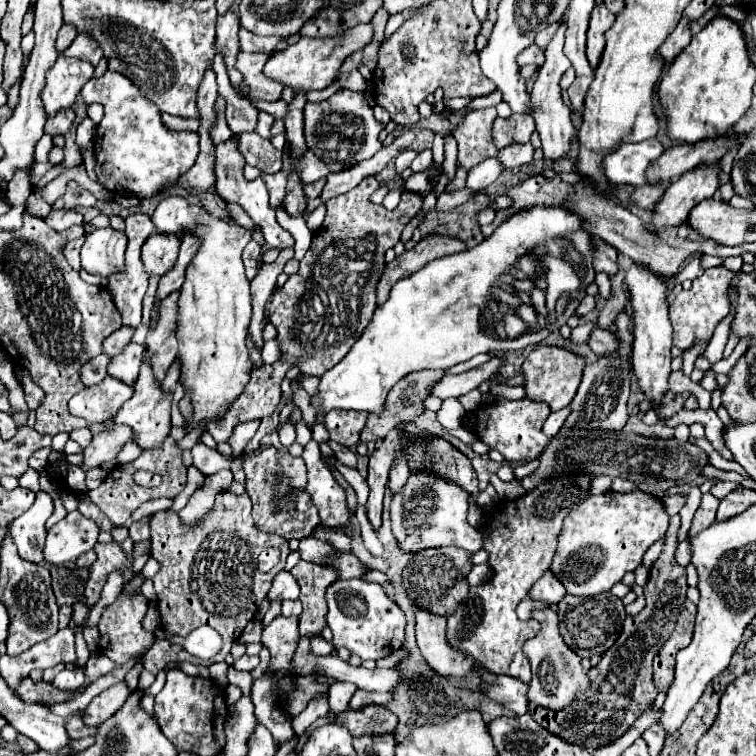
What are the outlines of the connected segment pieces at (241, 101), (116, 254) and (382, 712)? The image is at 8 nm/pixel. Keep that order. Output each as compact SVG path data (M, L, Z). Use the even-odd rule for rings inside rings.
M217 53L213 60L213 70L216 73L218 94L226 101L225 118L228 127L234 133L254 131L258 121L258 109L244 97L240 97L233 89L226 65L221 54Z
M94 229L84 235L86 241L80 249L82 269L94 275L108 277L110 273L118 271L124 265L124 251L126 251L126 235L108 229Z
M366 705L360 711L338 713L330 719L330 723L344 725L348 731L352 731L354 737L360 737L360 735L394 733L396 725L398 725L398 719L384 705Z

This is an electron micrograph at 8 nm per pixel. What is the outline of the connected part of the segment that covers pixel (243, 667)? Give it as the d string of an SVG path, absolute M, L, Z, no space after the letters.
M244 655L240 659L234 659L232 667L236 667L236 671L252 671L256 665L258 665L258 657L250 657L250 655Z

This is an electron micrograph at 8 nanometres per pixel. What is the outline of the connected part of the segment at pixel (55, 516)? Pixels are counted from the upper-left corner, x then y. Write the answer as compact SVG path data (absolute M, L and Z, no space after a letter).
M60 498L55 499L53 502L54 502L54 512L46 522L47 529L53 527L56 523L58 523L58 521L62 520L67 515L67 511L64 508Z

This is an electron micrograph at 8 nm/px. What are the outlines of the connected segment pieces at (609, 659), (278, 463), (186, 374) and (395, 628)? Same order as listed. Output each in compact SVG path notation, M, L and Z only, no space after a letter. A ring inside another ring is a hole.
M670 517L662 553L652 565L648 583L644 587L646 607L642 613L624 619L622 631L614 647L602 653L600 663L596 667L588 669L590 691L582 695L582 699L574 699L574 703L566 707L566 711L546 711L530 703L530 715L536 719L536 723L546 727L546 731L552 731L568 743L586 743L586 747L590 749L602 747L618 739L618 735L624 735L654 701L656 687L652 681L652 659L674 631L680 607L686 601L686 573L684 567L678 567L678 563L674 561L674 551L678 545L678 527L680 517Z
M264 449L262 453L256 455L256 451L246 451L242 453L244 457L244 473L246 473L246 493L250 495L252 501L252 517L256 525L262 531L286 531L292 529L292 523L306 523L306 529L316 529L320 525L318 509L310 501L310 495L306 493L306 465L302 457L292 457L284 455L282 459L278 457L276 451ZM294 491L296 499L288 503L284 497Z
M170 195L160 201L154 211L152 223L158 233L170 233L182 237L194 231L203 243L196 251L178 299L178 359L180 359L180 383L186 393L192 395L192 421L184 421L184 431L200 427L206 431L210 421L220 421L234 399L242 393L250 379L252 359L246 347L248 325L252 317L250 281L244 275L242 249L250 241L252 233L232 221L216 219L206 211L192 209L184 197ZM204 217L204 224L202 223Z
M338 579L328 587L326 601L328 601L326 619L328 627L334 633L332 639L334 647L346 647L362 661L364 659L378 661L402 647L406 617L402 609L386 595L380 583L370 583L364 579Z

